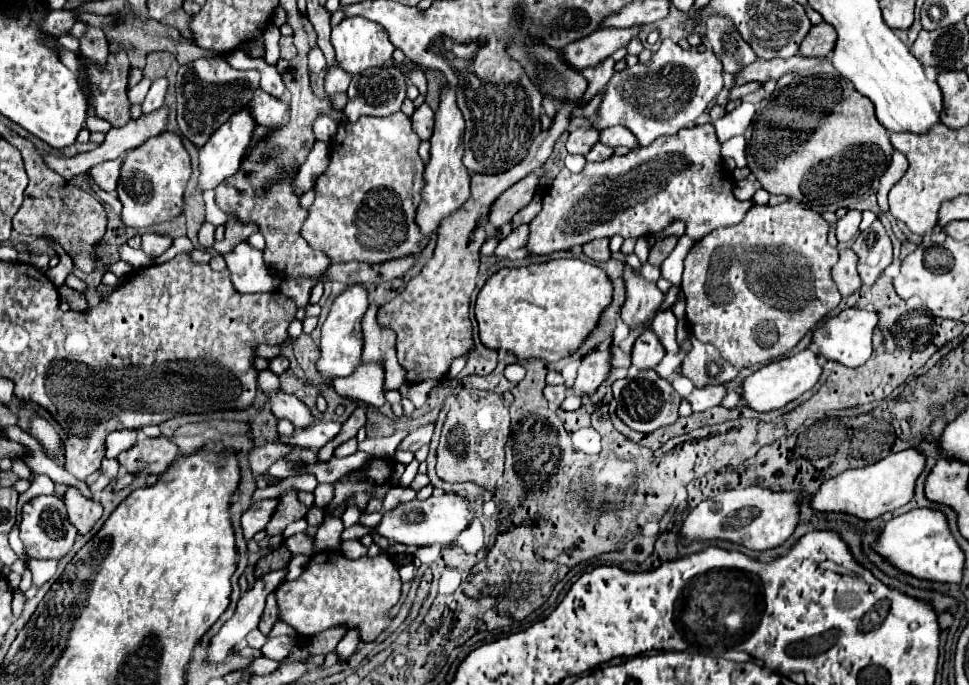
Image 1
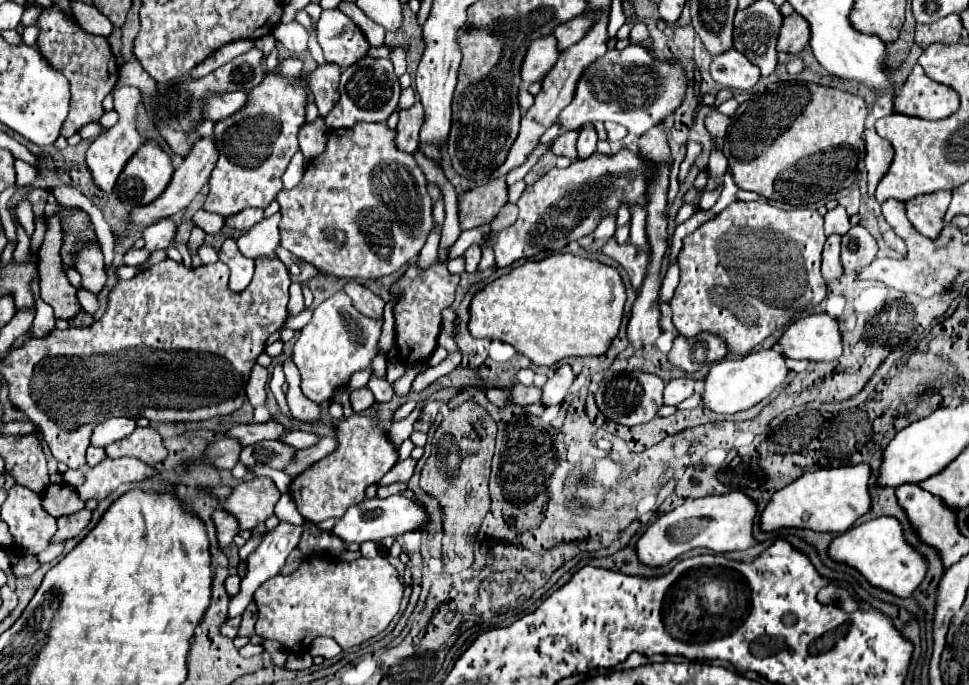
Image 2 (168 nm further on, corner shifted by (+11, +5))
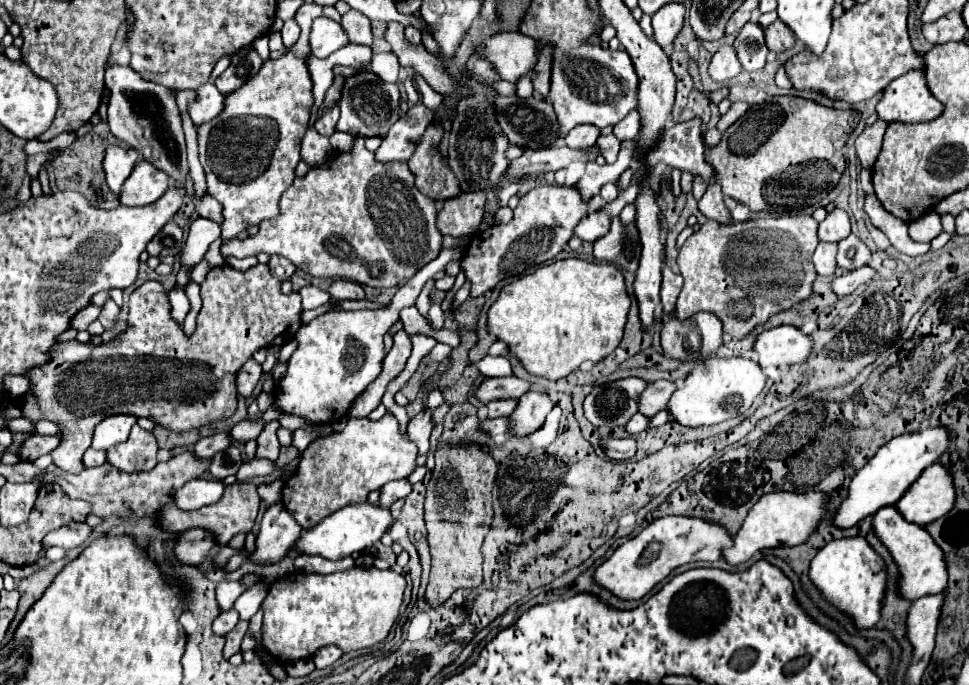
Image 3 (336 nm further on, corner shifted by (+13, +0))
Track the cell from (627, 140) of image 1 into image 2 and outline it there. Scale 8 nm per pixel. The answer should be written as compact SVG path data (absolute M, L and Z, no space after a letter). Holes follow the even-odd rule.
M606 123L606 133L608 133L608 141L622 141L626 137L626 129L622 125L614 125L614 123Z

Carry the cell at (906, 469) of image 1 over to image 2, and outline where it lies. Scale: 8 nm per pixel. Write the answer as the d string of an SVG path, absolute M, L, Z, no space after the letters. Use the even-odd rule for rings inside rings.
M844 465L834 469L818 469L804 473L794 483L776 491L762 511L762 529L774 531L780 527L798 527L812 531L834 531L844 533L850 529L864 513L872 509L870 495L870 465Z

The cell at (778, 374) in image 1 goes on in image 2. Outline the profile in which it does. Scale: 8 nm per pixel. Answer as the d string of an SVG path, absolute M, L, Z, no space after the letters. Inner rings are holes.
M760 349L752 351L750 355L742 359L722 359L720 363L714 363L710 367L708 377L704 379L704 403L716 411L716 413L736 413L750 409L770 397L772 391L776 391L788 377L790 369L786 367L786 357L778 349Z

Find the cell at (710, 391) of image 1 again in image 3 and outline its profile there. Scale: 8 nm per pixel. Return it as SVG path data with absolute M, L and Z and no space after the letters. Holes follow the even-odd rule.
M668 380L648 382L644 392L640 394L638 412L644 414L644 416L654 416L656 412L664 410L664 404L668 402L668 396L672 396L672 388L676 388L676 386L674 386L674 382L668 382Z

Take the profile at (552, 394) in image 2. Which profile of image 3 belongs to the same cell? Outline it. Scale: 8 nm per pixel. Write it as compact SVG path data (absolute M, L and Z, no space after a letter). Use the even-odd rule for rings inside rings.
M526 392L518 400L516 410L508 416L510 432L514 436L528 436L528 434L536 432L544 424L546 416L552 408L554 408L554 404L546 394Z

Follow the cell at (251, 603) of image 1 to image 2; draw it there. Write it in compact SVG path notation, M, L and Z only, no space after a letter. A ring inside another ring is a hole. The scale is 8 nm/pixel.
M280 523L276 529L266 531L266 535L264 535L260 547L248 557L248 573L246 573L246 577L244 577L242 583L240 583L240 591L238 591L234 597L230 597L230 609L228 609L228 617L230 617L230 619L242 615L244 609L246 609L246 605L252 601L256 589L258 589L264 581L268 581L270 577L276 577L276 575L280 573L280 569L282 569L284 563L286 563L286 557L290 555L290 551L292 551L296 545L298 545L298 527L296 527L296 525Z

